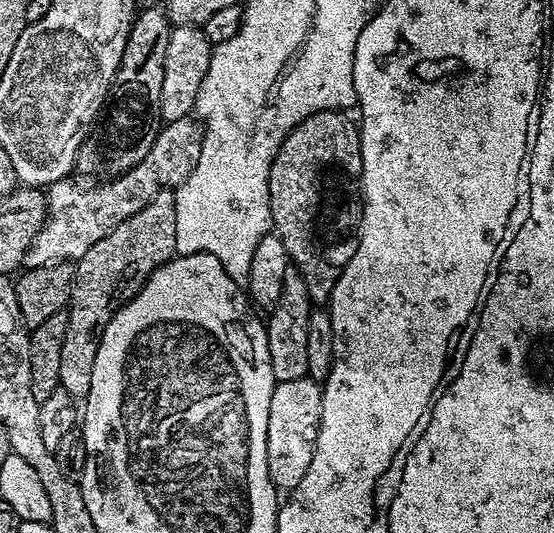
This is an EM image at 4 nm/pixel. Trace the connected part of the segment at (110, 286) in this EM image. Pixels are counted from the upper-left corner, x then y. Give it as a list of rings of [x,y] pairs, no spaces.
[[[175,191],[160,192],[138,214],[130,214],[126,222],[114,226],[102,242],[94,242],[82,258],[75,261],[72,293],[68,299],[66,342],[62,342],[62,359],[58,378],[60,387],[76,401],[90,394],[90,378],[94,374],[94,358],[106,326],[119,308],[131,302],[152,277],[153,272],[177,255],[178,218]]]

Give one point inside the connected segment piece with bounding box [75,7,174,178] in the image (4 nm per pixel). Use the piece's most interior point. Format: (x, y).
(128, 123)

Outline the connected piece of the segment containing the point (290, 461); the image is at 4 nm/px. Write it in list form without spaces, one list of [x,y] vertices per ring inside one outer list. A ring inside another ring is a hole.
[[[308,376],[296,378],[294,382],[279,382],[270,394],[270,418],[266,422],[266,470],[270,474],[270,482],[281,493],[291,493],[292,489],[298,486],[298,482],[302,482],[302,477],[310,467],[310,458],[314,458],[323,397],[323,387]]]

